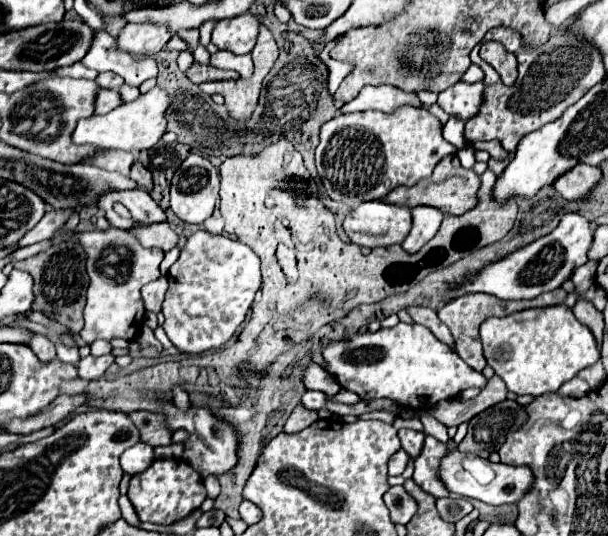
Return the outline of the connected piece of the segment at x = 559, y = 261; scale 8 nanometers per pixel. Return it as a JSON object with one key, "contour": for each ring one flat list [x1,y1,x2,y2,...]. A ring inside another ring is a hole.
{"contour":[[564,214,558,228,546,234,544,238,512,252,510,256,488,264,486,268,480,270,476,278,468,278,466,282,460,284,456,294,444,296,444,302,458,298,468,292,486,292,494,294,502,300,524,300,524,298,534,298,540,296,542,292,548,292,552,288,558,288,564,280,572,276,572,272,586,264,588,260,588,248,592,244,592,230,590,222,582,214]]}

